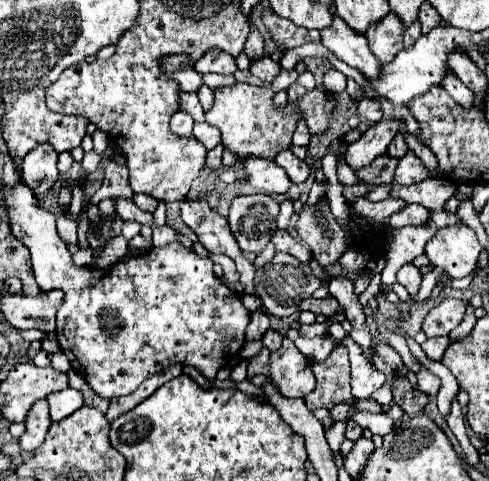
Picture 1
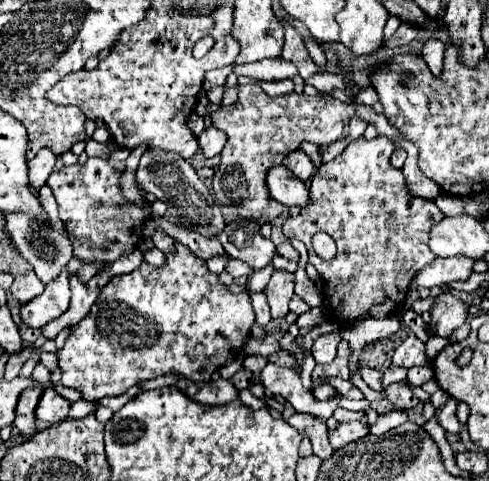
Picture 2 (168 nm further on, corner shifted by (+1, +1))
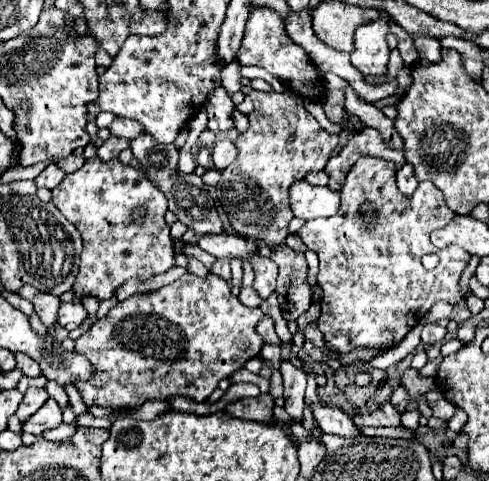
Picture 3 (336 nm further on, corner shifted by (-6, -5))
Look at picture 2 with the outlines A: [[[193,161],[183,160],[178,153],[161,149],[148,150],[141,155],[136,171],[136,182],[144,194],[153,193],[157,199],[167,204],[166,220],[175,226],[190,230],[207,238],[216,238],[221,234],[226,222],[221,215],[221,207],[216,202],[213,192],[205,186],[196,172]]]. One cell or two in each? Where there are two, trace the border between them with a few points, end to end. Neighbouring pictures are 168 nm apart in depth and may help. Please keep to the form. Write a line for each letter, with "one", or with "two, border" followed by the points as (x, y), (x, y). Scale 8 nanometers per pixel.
A: one

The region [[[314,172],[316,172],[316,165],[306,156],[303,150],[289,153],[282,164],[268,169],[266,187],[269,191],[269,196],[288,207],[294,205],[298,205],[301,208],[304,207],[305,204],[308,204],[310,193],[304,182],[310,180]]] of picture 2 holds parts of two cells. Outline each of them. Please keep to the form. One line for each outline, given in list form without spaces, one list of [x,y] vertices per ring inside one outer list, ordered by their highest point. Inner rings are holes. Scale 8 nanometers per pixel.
[[[303,150],[289,153],[282,164],[286,169],[292,171],[301,182],[310,180],[311,176],[316,172],[316,165],[306,156]]]
[[[283,164],[268,169],[266,187],[269,196],[283,205],[288,207],[298,205],[302,208],[305,204],[308,204],[309,188]]]

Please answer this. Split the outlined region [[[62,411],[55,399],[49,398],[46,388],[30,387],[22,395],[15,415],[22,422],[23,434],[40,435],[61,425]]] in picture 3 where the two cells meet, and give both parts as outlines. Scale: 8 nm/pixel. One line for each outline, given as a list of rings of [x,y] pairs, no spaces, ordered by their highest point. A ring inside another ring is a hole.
[[[28,388],[28,390],[22,395],[21,403],[18,410],[15,412],[16,417],[18,417],[21,422],[26,421],[31,418],[32,415],[35,415],[40,407],[44,406],[44,403],[46,403],[48,398],[49,395],[46,388]]]
[[[48,398],[43,407],[36,411],[35,415],[22,422],[21,431],[23,434],[44,434],[45,431],[55,429],[63,422],[63,410],[58,406],[55,399]]]

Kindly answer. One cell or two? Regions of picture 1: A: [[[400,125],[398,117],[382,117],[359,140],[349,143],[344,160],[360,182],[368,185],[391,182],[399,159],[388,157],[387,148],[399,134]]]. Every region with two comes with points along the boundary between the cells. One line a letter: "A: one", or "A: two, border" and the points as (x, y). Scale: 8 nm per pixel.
A: two, border (386, 155), (375, 158), (365, 168), (356, 173)

